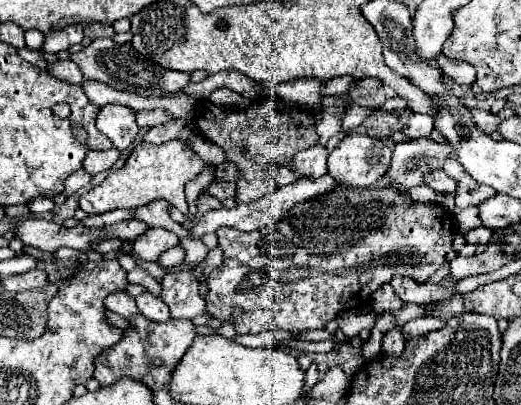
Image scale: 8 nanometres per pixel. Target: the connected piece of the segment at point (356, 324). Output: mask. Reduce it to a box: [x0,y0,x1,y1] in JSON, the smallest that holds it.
[337,311,379,339]

